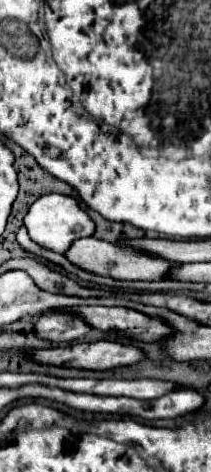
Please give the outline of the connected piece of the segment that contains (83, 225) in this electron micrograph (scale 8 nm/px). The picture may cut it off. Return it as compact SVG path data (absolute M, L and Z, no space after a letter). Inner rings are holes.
M44 194L40 196L28 210L26 218L24 218L24 226L28 228L28 234L32 236L32 240L36 240L38 244L54 250L54 252L68 252L68 248L74 244L74 240L78 238L86 238L86 236L94 236L96 232L96 224L92 222L92 218L80 208L78 200L66 194Z

